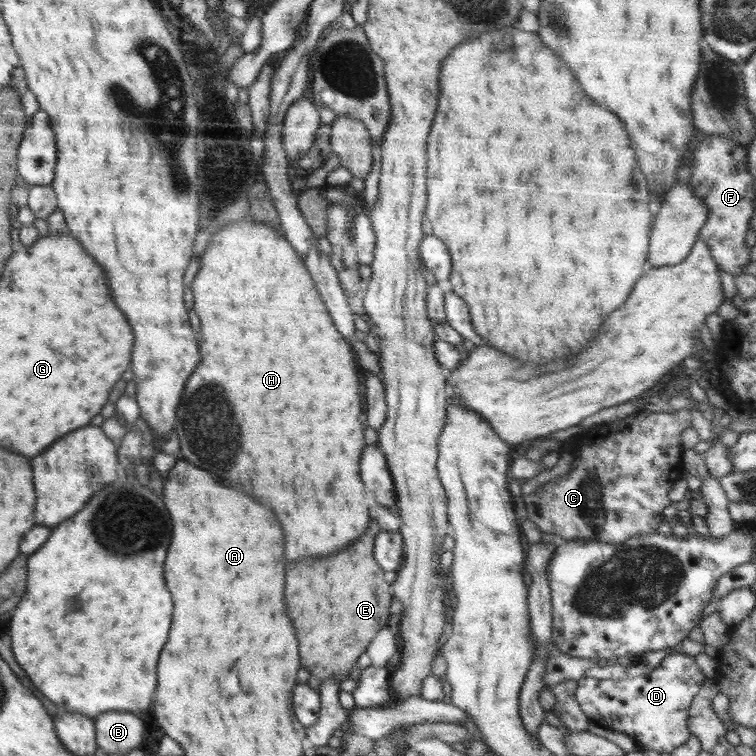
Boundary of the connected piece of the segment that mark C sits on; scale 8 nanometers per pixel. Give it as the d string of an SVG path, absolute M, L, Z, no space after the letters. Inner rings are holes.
M686 407L675 411L670 409L670 413L665 413L665 411L633 413L624 419L620 419L620 421L604 422L602 424L594 425L591 429L586 431L586 433L582 433L582 436L586 436L586 438L580 438L580 435L578 435L578 440L576 440L574 444L570 442L567 446L567 450L574 456L570 473L558 476L549 483L540 485L537 488L537 491L530 493L529 495L523 495L527 508L527 518L530 520L530 523L536 524L542 533L555 534L559 542L572 540L599 540L600 542L620 543L624 542L624 540L628 540L632 535L656 533L656 529L660 526L660 523L665 521L662 510L672 503L668 497L668 492L670 492L670 489L674 486L675 482L678 482L678 480L683 478L684 469L682 464L681 436L686 428L691 427L692 417L690 411Z

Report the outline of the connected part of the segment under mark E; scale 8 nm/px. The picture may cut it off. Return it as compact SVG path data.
M371 519L368 530L360 540L344 550L324 560L302 560L286 566L284 602L286 602L288 616L292 618L292 624L296 628L298 652L302 656L300 664L310 672L311 676L315 676L321 682L333 676L348 678L358 657L366 651L378 632L388 626L391 616L389 608L393 599L391 582L395 580L395 574L380 568L373 557L373 542L381 530L378 523Z

